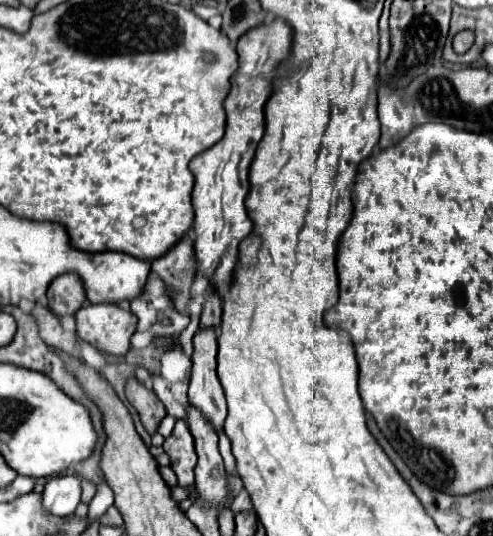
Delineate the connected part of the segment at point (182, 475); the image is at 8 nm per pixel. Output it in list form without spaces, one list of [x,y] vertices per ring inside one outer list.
[[[177,420],[173,434],[165,440],[163,448],[171,458],[171,468],[177,474],[177,484],[183,488],[193,486],[197,458],[195,458],[195,444],[187,422]]]

